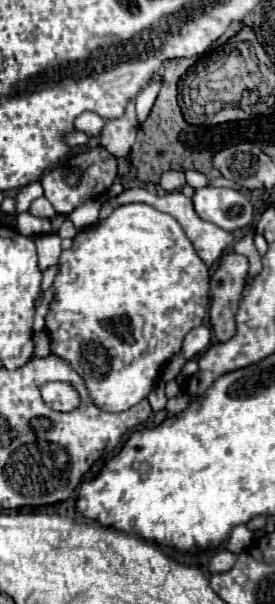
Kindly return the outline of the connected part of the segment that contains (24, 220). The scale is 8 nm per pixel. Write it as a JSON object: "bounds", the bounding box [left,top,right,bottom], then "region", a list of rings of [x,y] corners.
{"bounds":[17,213,53,237],"region":[[[23,213],[17,219],[17,231],[27,237],[29,235],[43,235],[43,233],[51,233],[53,225],[49,219],[39,219],[39,217],[33,217],[31,213]]]}

